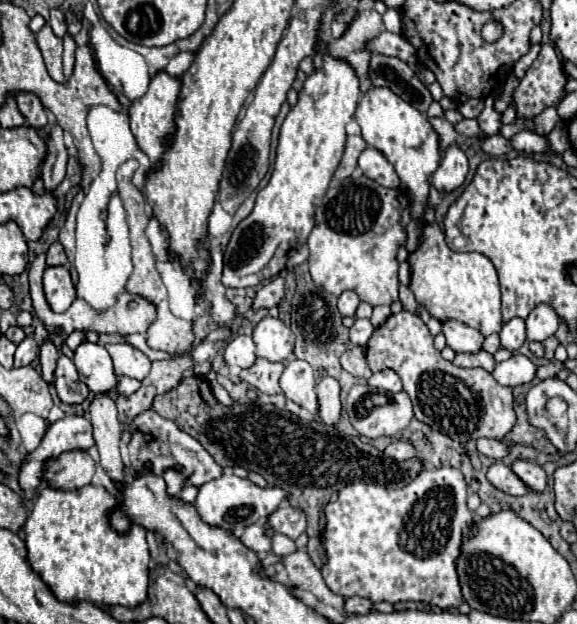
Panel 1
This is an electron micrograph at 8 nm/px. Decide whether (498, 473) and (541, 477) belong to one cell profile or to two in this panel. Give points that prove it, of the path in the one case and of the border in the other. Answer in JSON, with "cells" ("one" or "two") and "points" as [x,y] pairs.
{"cells":"two","points":[[511,467],[513,469],[513,472],[515,472],[515,474],[523,481],[523,484],[525,484],[525,486],[527,486],[527,488],[530,491]]}

